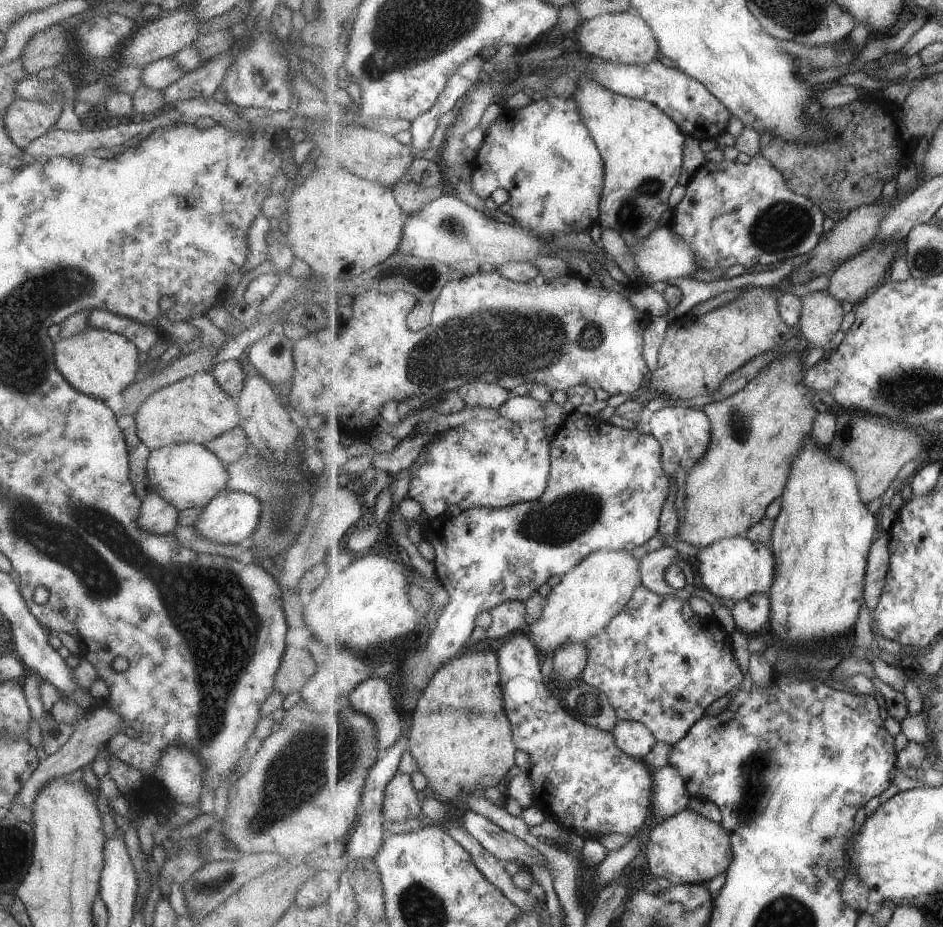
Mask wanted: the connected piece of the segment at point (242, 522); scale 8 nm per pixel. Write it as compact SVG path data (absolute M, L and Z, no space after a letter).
M221 489L201 509L192 527L197 534L201 534L201 537L206 538L209 542L218 545L234 545L249 538L252 530L256 528L259 513L260 502L252 494Z

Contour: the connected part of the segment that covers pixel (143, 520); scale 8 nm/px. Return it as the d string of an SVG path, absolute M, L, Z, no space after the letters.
M147 491L143 500L140 500L136 525L143 530L164 535L176 526L178 510L163 502L158 494Z

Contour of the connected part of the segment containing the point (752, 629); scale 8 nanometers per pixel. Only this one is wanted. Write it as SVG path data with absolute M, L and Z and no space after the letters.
M755 594L745 602L737 602L731 609L736 630L744 633L747 638L760 636L768 630L771 622L770 594Z

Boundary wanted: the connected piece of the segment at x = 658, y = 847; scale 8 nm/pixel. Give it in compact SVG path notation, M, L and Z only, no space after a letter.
M687 809L654 825L646 842L646 858L652 878L668 879L672 886L705 885L716 876L725 875L734 859L729 831L694 810Z

